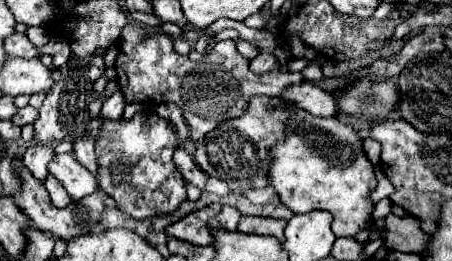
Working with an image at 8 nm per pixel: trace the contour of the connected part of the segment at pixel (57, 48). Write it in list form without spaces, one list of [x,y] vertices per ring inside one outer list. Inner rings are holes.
[[[55,40],[55,42],[49,42],[47,46],[43,48],[37,48],[39,56],[41,54],[49,54],[53,58],[53,66],[55,68],[61,68],[69,58],[71,58],[71,48],[69,48],[69,42],[67,40]]]

